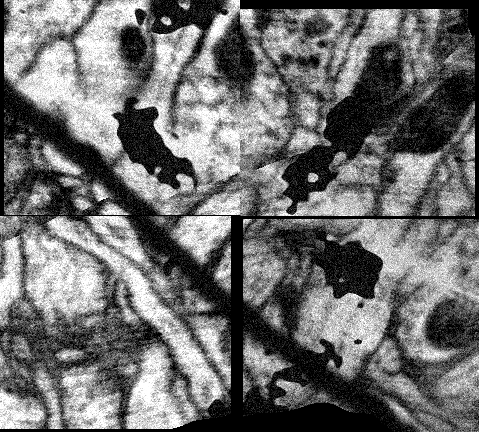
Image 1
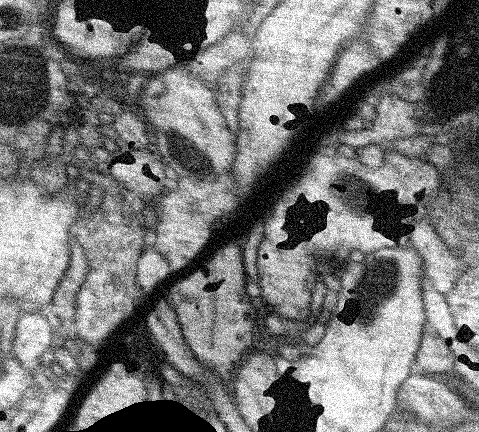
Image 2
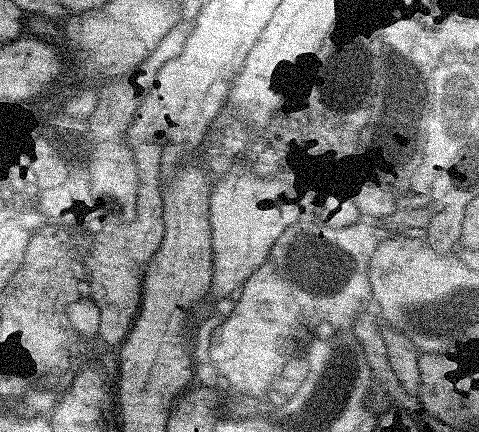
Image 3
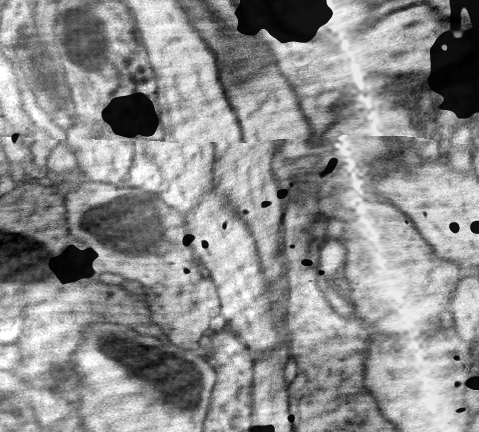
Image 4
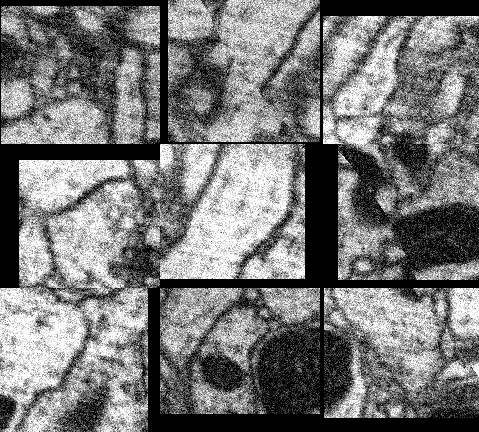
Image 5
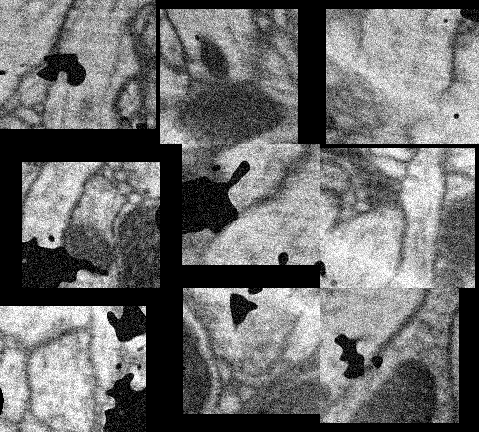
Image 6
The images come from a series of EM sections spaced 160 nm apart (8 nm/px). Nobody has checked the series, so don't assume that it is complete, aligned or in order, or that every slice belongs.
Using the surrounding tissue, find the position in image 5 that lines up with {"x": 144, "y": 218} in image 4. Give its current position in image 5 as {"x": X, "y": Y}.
{"x": 360, "y": 200}

